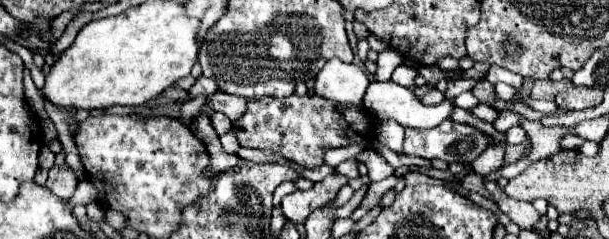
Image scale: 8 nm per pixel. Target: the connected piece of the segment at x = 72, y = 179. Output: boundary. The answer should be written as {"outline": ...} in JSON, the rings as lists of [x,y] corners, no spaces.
{"outline":[[[64,164],[64,166],[60,166],[60,168],[58,168],[58,166],[52,166],[52,168],[50,168],[46,186],[48,186],[58,198],[70,200],[72,194],[74,194],[74,190],[76,190],[76,184],[78,184],[76,172],[74,172],[68,164]]]}

